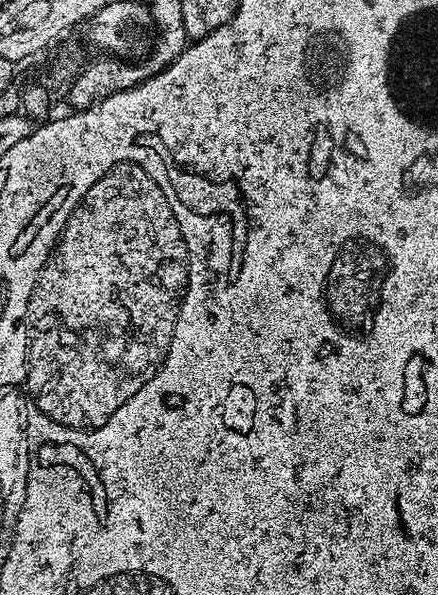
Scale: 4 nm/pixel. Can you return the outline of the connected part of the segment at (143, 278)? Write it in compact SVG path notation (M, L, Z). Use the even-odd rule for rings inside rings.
M113 165L113 169L98 179L79 202L79 215L71 219L71 227L67 227L67 235L63 235L59 255L55 255L55 259L51 259L51 267L43 271L43 279L39 279L39 287L35 287L35 299L31 299L31 327L35 327L35 347L31 347L31 391L39 395L39 407L47 411L47 423L55 423L55 427L63 427L63 431L75 431L75 435L96 435L103 431L103 427L107 427L107 423L111 423L111 419L115 419L115 415L119 415L119 411L123 411L123 407L127 407L127 403L139 395L139 390L163 366L186 289L187 246L161 185L157 185L157 181L153 181L153 177L149 177L141 165Z

